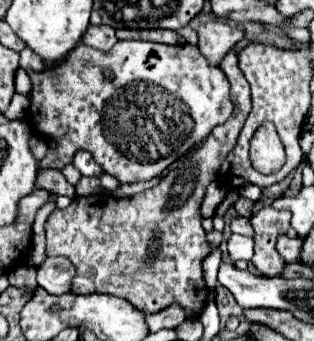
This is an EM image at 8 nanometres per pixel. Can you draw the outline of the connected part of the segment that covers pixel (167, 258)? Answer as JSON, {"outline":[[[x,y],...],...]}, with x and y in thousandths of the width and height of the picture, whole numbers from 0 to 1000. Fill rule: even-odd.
{"outline":[[[732,144],[701,185],[732,238],[732,284],[745,302],[739,343],[682,372],[643,413],[637,437],[605,449],[580,484],[541,496],[522,525],[427,578],[248,578],[210,613],[172,613],[140,660],[146,748],[217,754],[248,801],[229,824],[229,859],[357,859],[414,883],[446,918],[484,924],[554,889],[592,912],[592,935],[624,941],[662,883],[662,842],[643,812],[643,765],[669,742],[656,677],[643,666],[637,601],[669,531],[694,525],[694,501],[726,449],[752,425],[752,402],[796,331],[796,249],[758,202],[758,155]]]}

